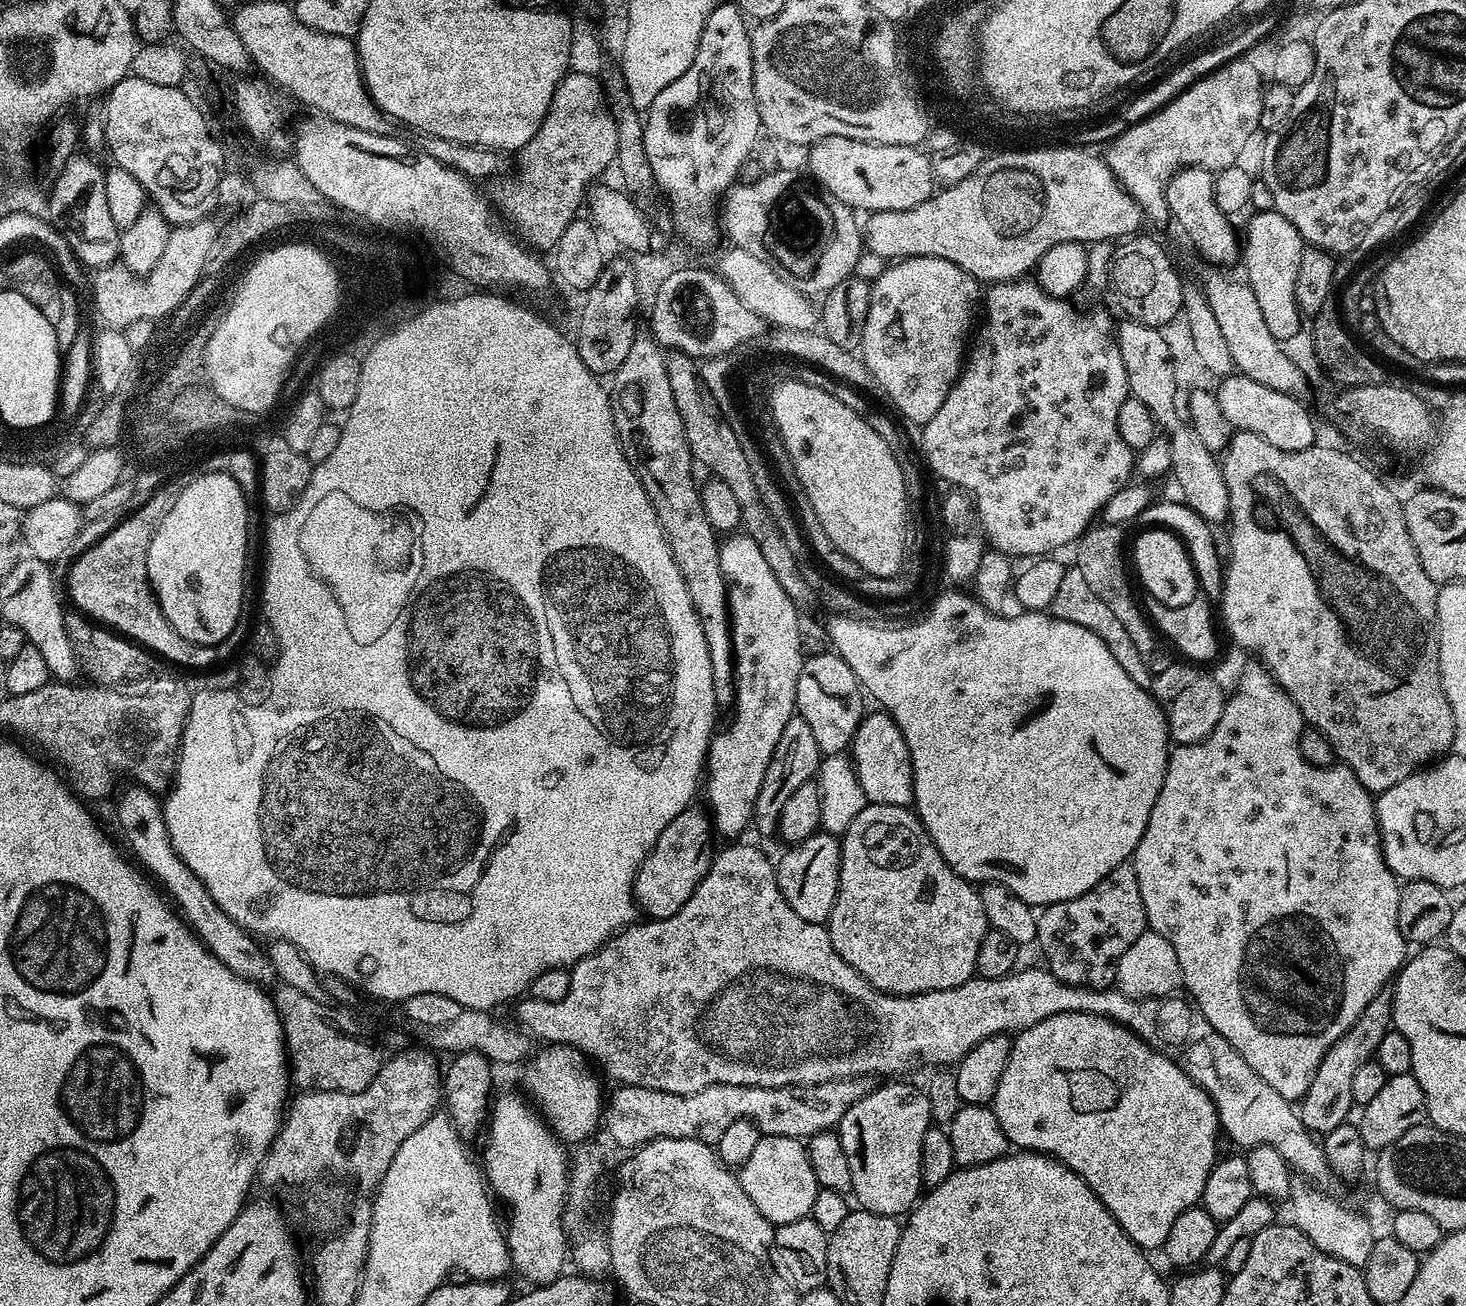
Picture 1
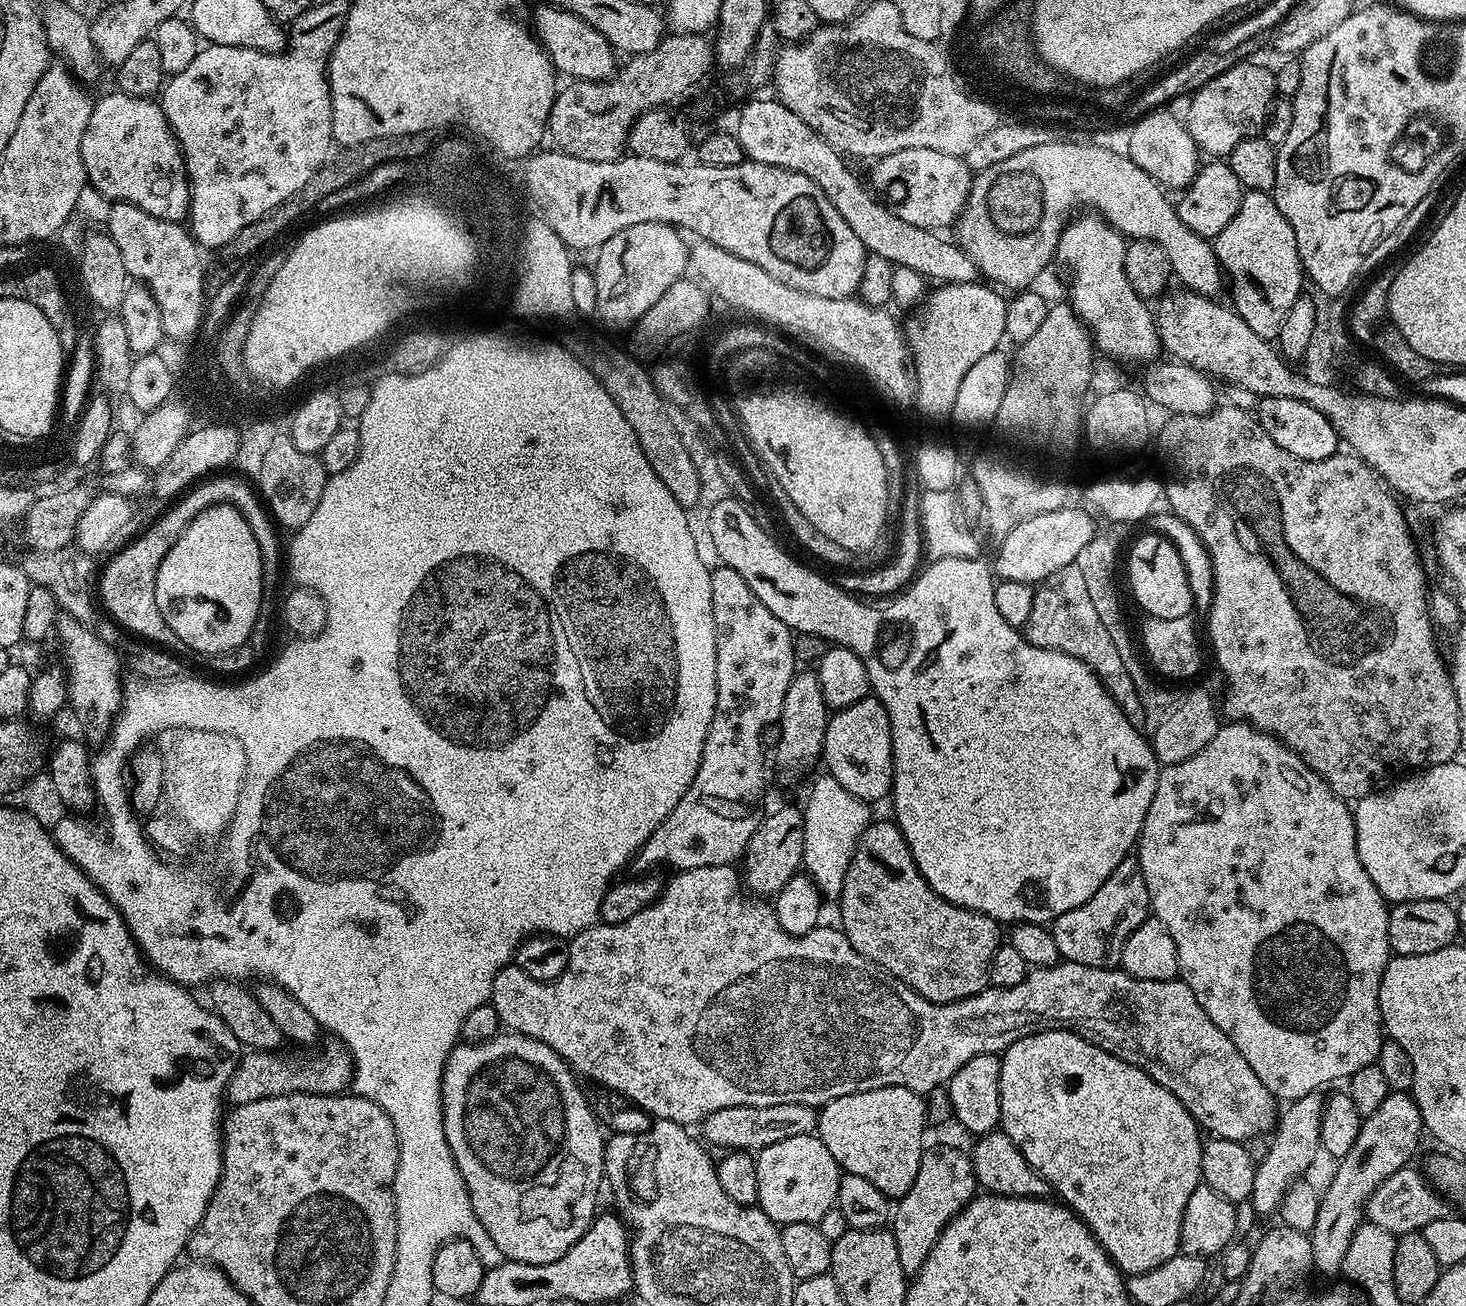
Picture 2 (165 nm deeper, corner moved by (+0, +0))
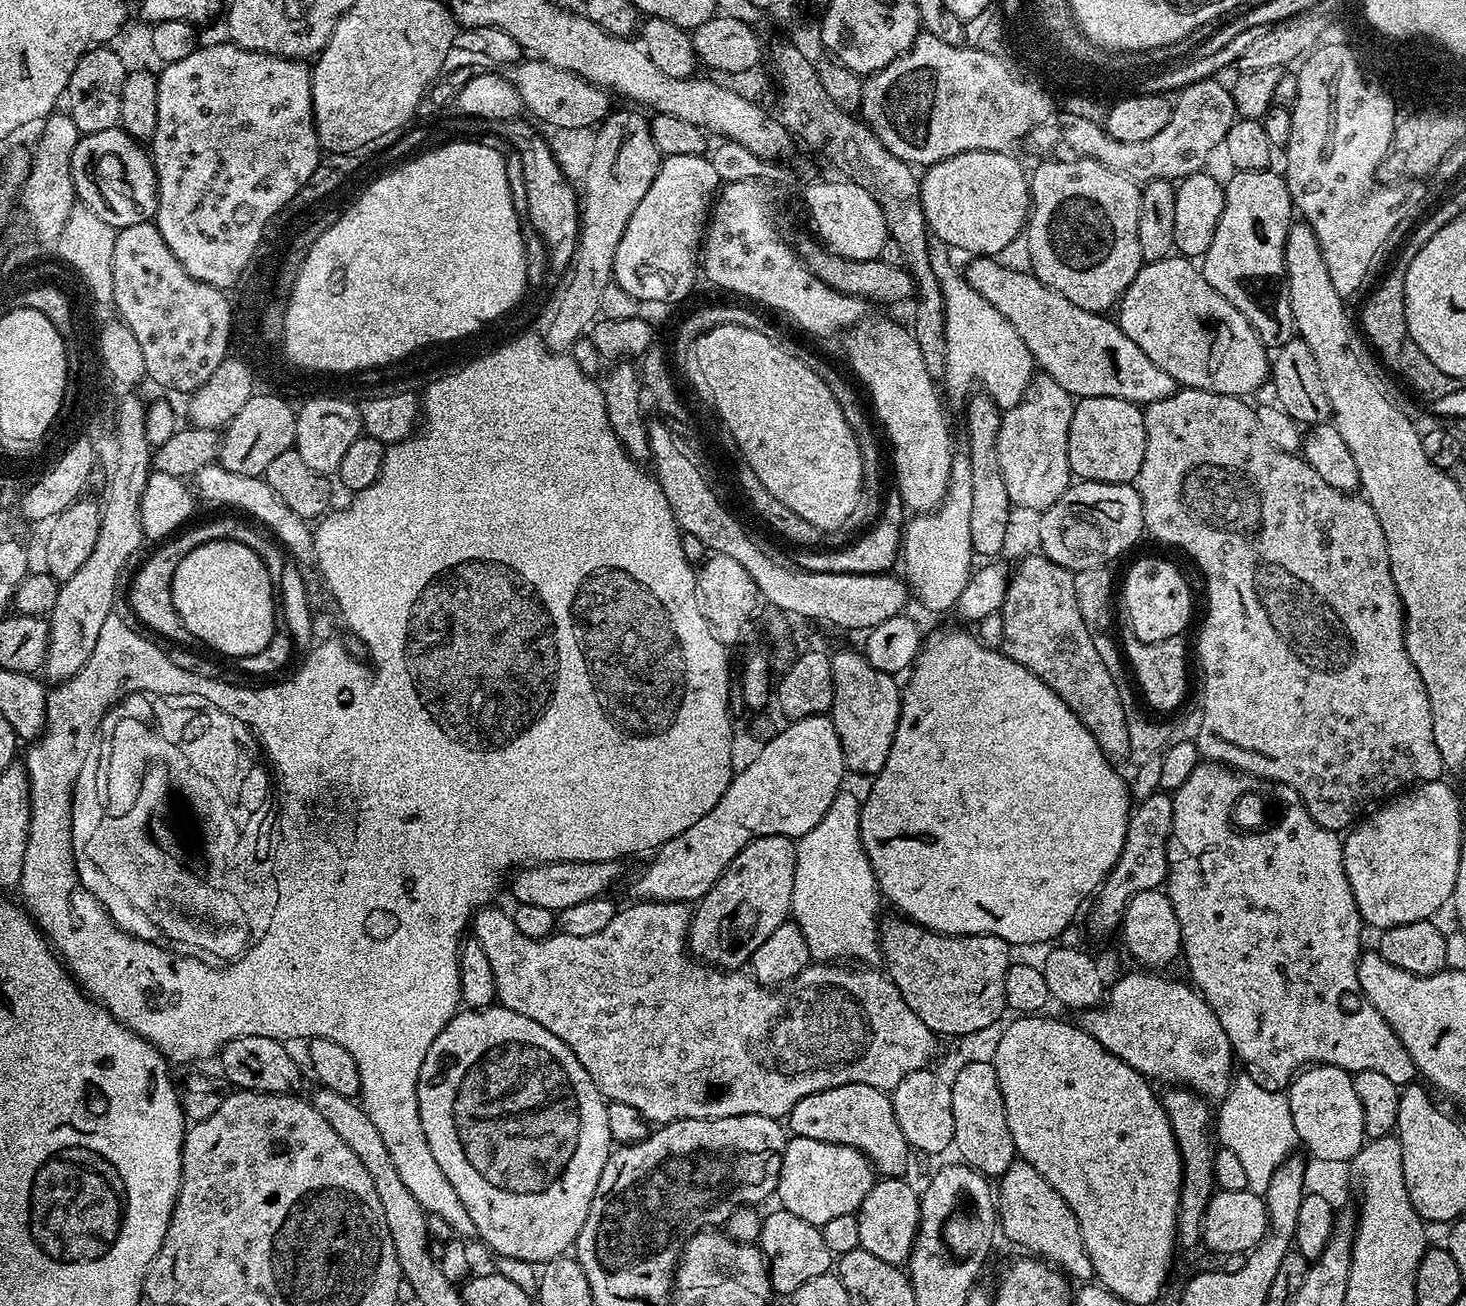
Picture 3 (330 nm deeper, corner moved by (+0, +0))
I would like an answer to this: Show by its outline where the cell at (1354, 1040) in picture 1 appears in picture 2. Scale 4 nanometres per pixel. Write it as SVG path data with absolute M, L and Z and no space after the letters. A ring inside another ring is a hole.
M1311 1092L1306 1094L1306 1098L1298 1098L1291 1101L1287 1105L1288 1108L1279 1113L1276 1121L1276 1127L1271 1133L1272 1145L1268 1148L1268 1153L1264 1157L1259 1157L1256 1173L1254 1174L1254 1190L1252 1191L1252 1198L1250 1207L1256 1212L1272 1212L1275 1213L1279 1209L1280 1204L1284 1201L1284 1195L1288 1187L1301 1179L1305 1175L1304 1172L1316 1160L1316 1155L1321 1155L1322 1149L1320 1147L1320 1135L1322 1134L1322 1114L1324 1113L1325 1097L1320 1092Z

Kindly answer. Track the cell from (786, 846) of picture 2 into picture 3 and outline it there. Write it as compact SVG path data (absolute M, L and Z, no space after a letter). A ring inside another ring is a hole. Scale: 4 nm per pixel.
M767 836L751 840L695 905L688 927L689 949L709 966L721 970L743 969L751 961L754 950L789 919L795 869L793 837Z

